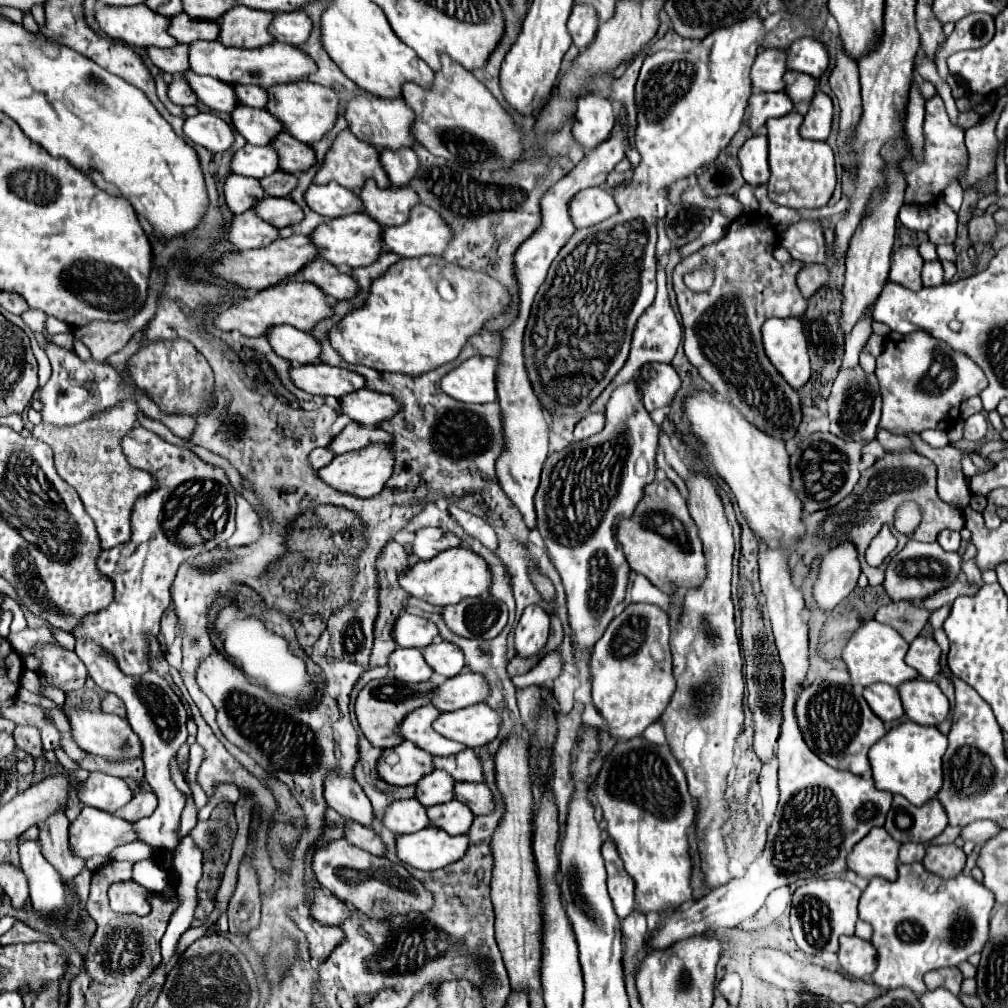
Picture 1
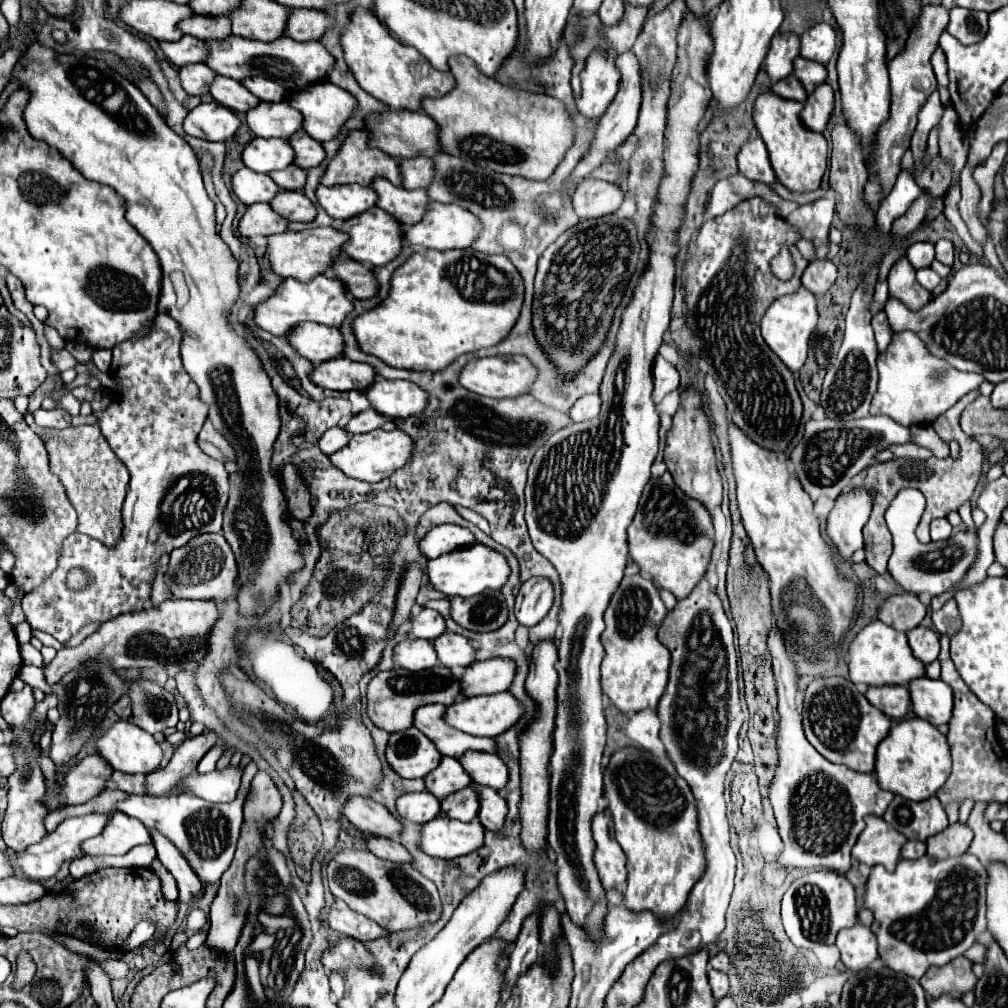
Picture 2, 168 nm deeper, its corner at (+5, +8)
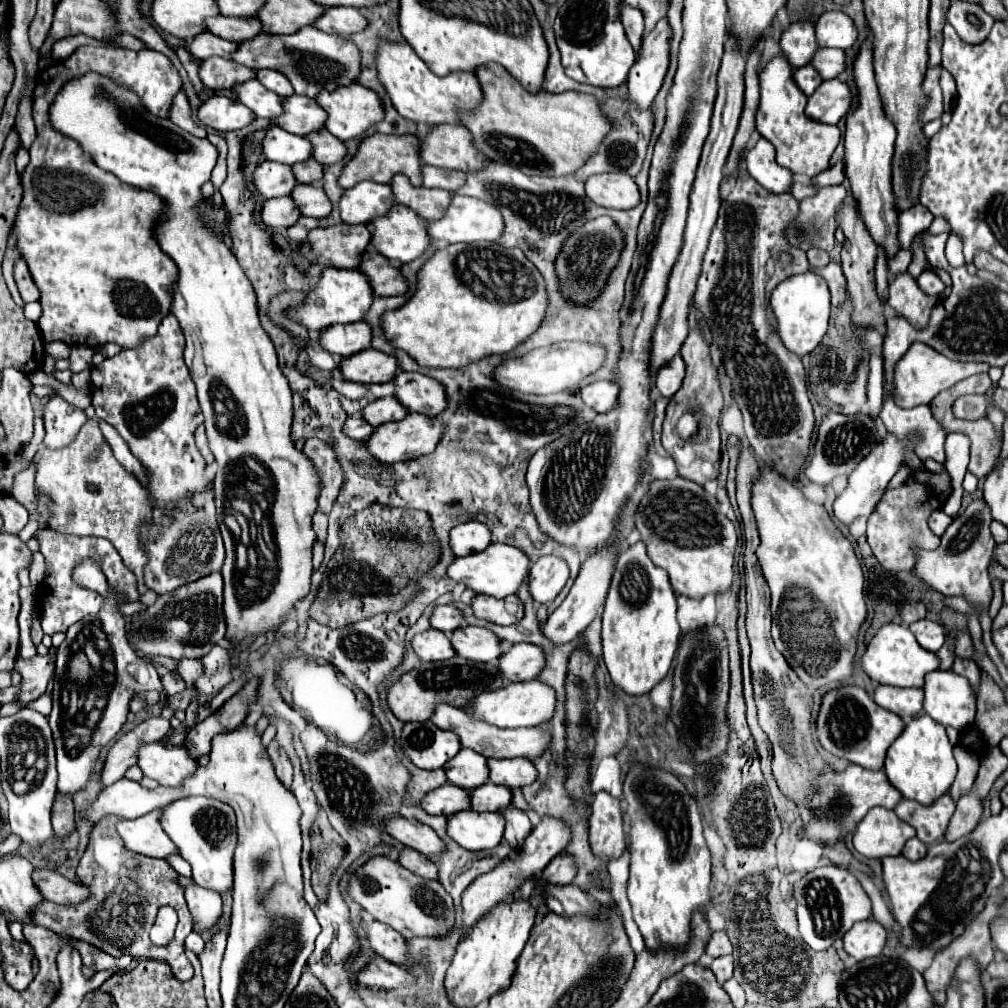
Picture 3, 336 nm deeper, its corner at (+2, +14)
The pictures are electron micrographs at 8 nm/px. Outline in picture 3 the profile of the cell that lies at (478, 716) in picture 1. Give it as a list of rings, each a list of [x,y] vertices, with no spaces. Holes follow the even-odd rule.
[[[534,679],[534,681],[510,683],[510,685],[502,687],[502,689],[480,693],[478,697],[474,697],[474,701],[470,701],[466,711],[472,717],[478,717],[478,719],[482,719],[482,721],[486,721],[490,725],[500,725],[500,727],[536,727],[536,725],[546,723],[552,717],[554,705],[556,705],[554,689]]]

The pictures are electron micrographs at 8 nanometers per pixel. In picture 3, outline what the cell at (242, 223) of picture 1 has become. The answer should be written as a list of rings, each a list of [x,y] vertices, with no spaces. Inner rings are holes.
[[[278,197],[278,199],[268,199],[262,205],[260,219],[266,227],[272,229],[286,229],[292,227],[300,217],[298,207],[290,197]]]

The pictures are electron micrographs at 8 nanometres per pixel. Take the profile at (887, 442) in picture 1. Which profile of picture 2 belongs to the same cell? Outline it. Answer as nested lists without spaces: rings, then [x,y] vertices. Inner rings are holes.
[[[903,443],[903,445],[891,445],[889,447],[897,457],[911,457],[911,459],[929,459],[931,451],[925,451],[919,445],[913,443]]]

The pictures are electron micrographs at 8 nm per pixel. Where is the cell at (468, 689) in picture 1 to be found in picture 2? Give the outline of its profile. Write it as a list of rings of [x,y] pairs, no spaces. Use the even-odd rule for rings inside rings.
[[[487,659],[487,661],[475,661],[471,667],[465,669],[461,681],[463,681],[463,695],[475,697],[485,693],[501,693],[507,691],[517,675],[517,663],[513,659]]]

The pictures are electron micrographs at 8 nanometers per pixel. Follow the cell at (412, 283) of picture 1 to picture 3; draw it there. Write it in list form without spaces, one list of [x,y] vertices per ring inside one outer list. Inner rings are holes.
[[[456,243],[456,245],[448,245],[444,249],[438,249],[420,267],[416,293],[402,307],[398,307],[394,311],[382,313],[380,325],[382,325],[386,341],[392,347],[396,347],[396,349],[406,351],[418,365],[422,365],[422,367],[454,367],[454,369],[458,369],[458,367],[464,367],[464,365],[468,365],[472,361],[478,361],[478,359],[482,359],[486,355],[504,355],[504,353],[510,353],[512,349],[516,349],[528,335],[534,333],[534,329],[538,329],[538,325],[540,325],[540,321],[544,317],[544,311],[546,311],[546,287],[544,287],[544,279],[538,273],[538,269],[526,259],[526,255],[518,247],[504,249],[498,243]]]

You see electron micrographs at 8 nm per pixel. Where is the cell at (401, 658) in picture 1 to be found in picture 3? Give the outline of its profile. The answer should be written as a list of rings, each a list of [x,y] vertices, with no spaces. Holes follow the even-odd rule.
[[[428,629],[424,633],[414,635],[410,645],[422,661],[444,661],[454,657],[454,649],[450,645],[448,635],[436,629]]]

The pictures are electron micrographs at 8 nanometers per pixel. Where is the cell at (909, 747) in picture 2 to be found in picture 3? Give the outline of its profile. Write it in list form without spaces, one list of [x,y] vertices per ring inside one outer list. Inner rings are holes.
[[[918,715],[904,727],[900,737],[890,745],[884,773],[888,781],[902,793],[904,799],[914,799],[922,805],[930,805],[950,789],[956,777],[956,759],[952,749],[954,747],[946,735],[944,725],[938,725],[928,715]]]

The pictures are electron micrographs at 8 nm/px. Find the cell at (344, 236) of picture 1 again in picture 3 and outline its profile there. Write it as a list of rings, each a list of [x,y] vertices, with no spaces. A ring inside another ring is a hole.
[[[392,205],[390,211],[370,223],[370,229],[370,245],[386,259],[398,263],[420,257],[430,243],[426,221],[404,205]]]

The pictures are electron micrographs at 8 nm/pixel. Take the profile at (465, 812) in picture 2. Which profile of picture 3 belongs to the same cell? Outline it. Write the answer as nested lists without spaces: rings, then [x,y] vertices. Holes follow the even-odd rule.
[[[484,783],[470,791],[470,809],[474,811],[498,811],[512,803],[510,789],[494,783]]]

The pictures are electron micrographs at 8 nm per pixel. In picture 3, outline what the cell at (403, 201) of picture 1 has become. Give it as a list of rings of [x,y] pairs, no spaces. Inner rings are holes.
[[[394,175],[390,181],[392,193],[396,203],[402,203],[416,211],[422,219],[434,221],[440,219],[450,203],[450,193],[444,189],[428,189],[428,187],[414,187],[404,175]]]

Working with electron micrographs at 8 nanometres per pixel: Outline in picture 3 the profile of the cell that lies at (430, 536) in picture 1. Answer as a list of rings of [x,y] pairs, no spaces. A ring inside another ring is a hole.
[[[480,521],[460,523],[450,531],[450,549],[454,555],[482,551],[490,545],[490,529]]]

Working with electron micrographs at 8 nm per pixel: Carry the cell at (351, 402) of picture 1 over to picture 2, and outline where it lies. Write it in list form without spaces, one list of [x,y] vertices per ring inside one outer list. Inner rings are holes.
[[[377,377],[367,389],[367,397],[371,399],[373,409],[391,419],[415,417],[427,407],[427,391],[411,381],[387,381]]]

